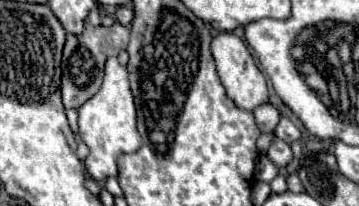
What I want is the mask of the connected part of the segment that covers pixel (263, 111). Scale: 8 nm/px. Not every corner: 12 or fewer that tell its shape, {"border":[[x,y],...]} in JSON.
{"border":[[271,103],[257,107],[255,121],[261,133],[273,135],[281,119]]}

